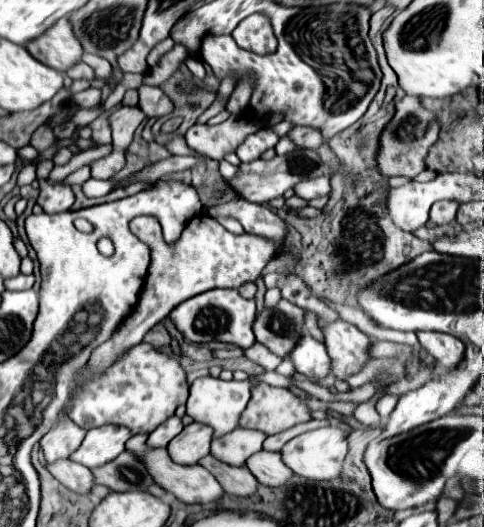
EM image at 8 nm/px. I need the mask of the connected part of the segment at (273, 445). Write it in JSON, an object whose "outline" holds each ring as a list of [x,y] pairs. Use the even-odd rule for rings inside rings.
{"outline":[[[310,420],[310,422],[304,422],[304,424],[296,424],[296,426],[290,428],[290,430],[284,430],[284,432],[280,432],[280,434],[268,436],[266,442],[264,442],[264,448],[270,450],[270,452],[280,452],[282,446],[284,446],[288,440],[292,440],[294,436],[298,436],[298,434],[302,434],[302,432],[308,432],[308,430],[322,428],[322,426],[326,426],[326,424],[328,424],[328,420]]]}

